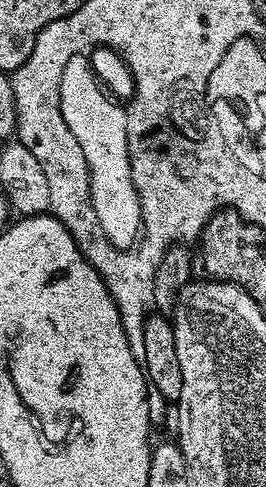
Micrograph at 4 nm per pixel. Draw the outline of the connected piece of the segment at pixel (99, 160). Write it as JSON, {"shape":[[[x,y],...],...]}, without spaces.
{"shape":[[[106,94],[99,107],[87,107],[87,119],[67,119],[71,129],[79,137],[79,151],[85,163],[89,165],[86,171],[87,202],[95,216],[96,226],[99,227],[103,241],[112,251],[120,254],[138,254],[140,248],[147,241],[146,211],[144,211],[142,192],[135,182],[135,175],[131,175],[131,159],[127,153],[127,139],[125,139],[125,97]]]}

